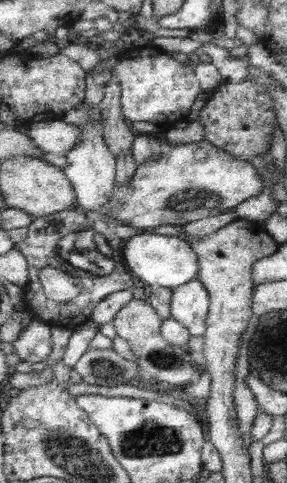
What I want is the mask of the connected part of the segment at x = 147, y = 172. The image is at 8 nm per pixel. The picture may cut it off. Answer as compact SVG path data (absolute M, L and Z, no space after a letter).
M207 140L199 141L197 143L186 143L181 145L176 145L171 147L171 151L166 154L161 154L157 156L153 161L145 162L139 164L135 176L131 178L131 184L129 186L116 186L111 200L107 203L106 207L110 210L107 215L121 221L124 225L129 225L131 227L137 227L137 229L153 229L153 227L161 227L161 225L185 225L185 223L191 223L191 221L197 221L199 219L205 219L206 217L213 217L219 215L221 212L225 213L239 205L246 202L247 199L261 194L261 190L265 189L265 179L263 179L261 174L257 174L257 169L249 163L248 160L237 159L236 156L231 155L229 152L213 145Z

